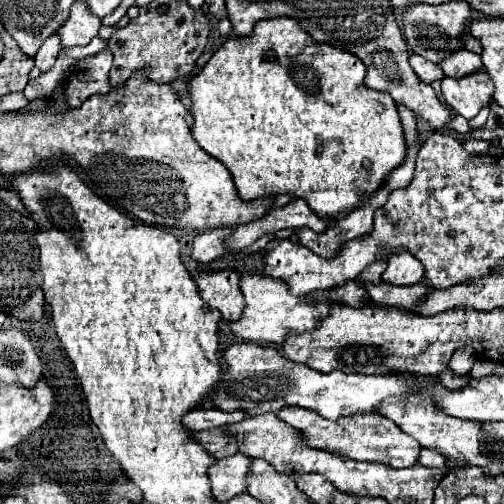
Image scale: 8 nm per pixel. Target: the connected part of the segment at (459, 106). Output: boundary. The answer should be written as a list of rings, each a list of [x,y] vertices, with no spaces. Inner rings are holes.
[[[479,69],[471,75],[465,75],[461,79],[445,77],[443,79],[443,99],[445,103],[461,117],[471,119],[479,113],[481,107],[489,105],[493,101],[493,85],[487,77],[485,69]]]

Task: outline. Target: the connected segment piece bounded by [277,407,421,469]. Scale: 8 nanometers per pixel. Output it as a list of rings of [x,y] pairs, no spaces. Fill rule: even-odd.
[[[285,407],[277,413],[281,421],[285,421],[289,427],[297,429],[303,437],[303,441],[313,449],[323,449],[337,453],[341,457],[361,459],[361,461],[377,461],[391,467],[411,467],[417,463],[421,445],[403,433],[391,419],[379,415],[379,413],[355,413],[355,417],[341,417],[339,421],[327,421],[319,417],[317,413],[311,413],[309,409],[299,407]]]

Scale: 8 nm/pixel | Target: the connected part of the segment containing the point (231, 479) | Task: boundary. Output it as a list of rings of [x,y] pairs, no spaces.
[[[237,453],[233,457],[215,461],[207,469],[207,475],[211,479],[211,493],[217,503],[227,503],[231,497],[245,491],[243,481],[247,479],[249,463],[251,463],[249,457]]]

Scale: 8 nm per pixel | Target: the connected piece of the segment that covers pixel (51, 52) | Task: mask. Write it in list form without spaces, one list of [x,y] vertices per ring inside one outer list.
[[[57,33],[47,37],[45,43],[39,47],[39,51],[35,55],[35,65],[45,73],[47,69],[53,67],[53,63],[57,61],[57,55],[59,55],[61,49],[63,49],[63,45],[61,45],[61,39],[59,39]]]

